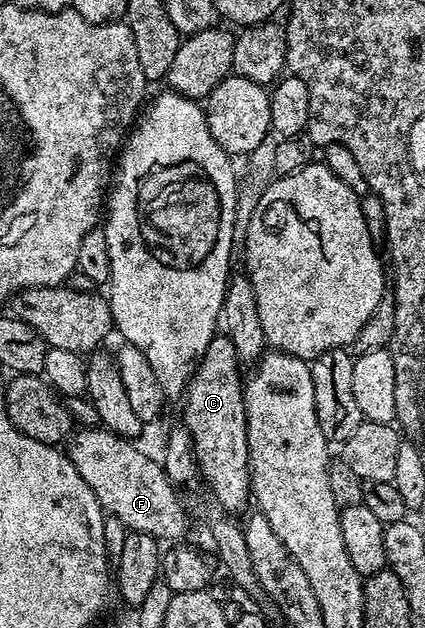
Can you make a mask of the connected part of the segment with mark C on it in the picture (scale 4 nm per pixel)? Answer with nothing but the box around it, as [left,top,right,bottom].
[182,335,252,514]

